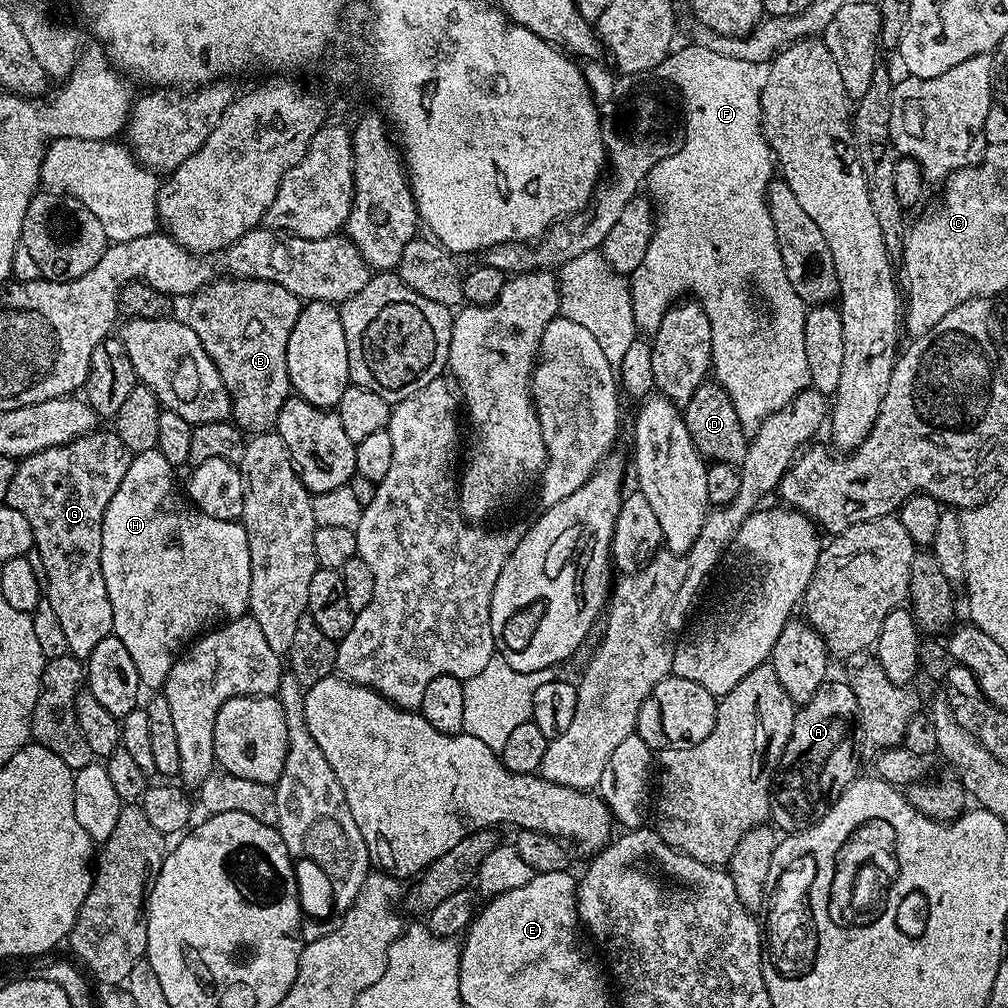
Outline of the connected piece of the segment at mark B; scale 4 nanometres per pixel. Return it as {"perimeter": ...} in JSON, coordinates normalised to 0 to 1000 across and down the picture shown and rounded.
{"perimeter":[[[211,277],[186,299],[185,319],[192,331],[196,331],[196,339],[200,339],[204,351],[208,351],[224,383],[233,424],[243,431],[269,429],[276,419],[276,407],[280,407],[280,399],[284,399],[290,389],[288,371],[284,367],[284,343],[288,339],[288,327],[292,327],[292,319],[296,319],[300,299],[297,294],[288,292],[284,284],[276,284],[272,280],[221,277]]]}

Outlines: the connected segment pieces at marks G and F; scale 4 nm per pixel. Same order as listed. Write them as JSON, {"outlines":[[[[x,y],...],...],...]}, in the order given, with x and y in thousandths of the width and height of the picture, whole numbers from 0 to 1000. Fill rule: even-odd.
{"outlines":[[[[113,427],[99,428],[89,428],[76,437],[70,437],[68,440],[50,442],[46,446],[38,446],[38,450],[23,453],[16,461],[14,474],[10,474],[10,486],[6,486],[6,494],[3,497],[11,504],[17,504],[26,514],[26,518],[30,518],[34,547],[42,554],[42,575],[46,580],[46,594],[50,597],[50,601],[54,601],[54,609],[58,609],[58,618],[62,620],[62,626],[65,628],[65,641],[68,648],[76,653],[85,653],[91,648],[93,641],[97,641],[97,637],[101,637],[101,633],[111,630],[109,589],[105,589],[105,573],[101,573],[101,514],[105,510],[105,502],[109,502],[109,494],[113,494],[117,481],[125,471],[125,466],[129,466],[129,458],[132,453],[132,449],[128,448],[121,438],[121,435],[117,435],[117,431]]],[[[684,42],[680,48],[674,48],[664,52],[660,60],[649,68],[650,74],[660,75],[675,90],[675,95],[679,98],[679,140],[677,137],[670,150],[663,156],[657,157],[657,161],[650,163],[643,171],[641,190],[651,211],[651,227],[647,230],[645,242],[641,244],[641,252],[638,253],[637,260],[633,260],[633,268],[625,271],[625,278],[627,278],[625,284],[622,280],[624,277],[616,271],[608,270],[593,248],[582,249],[573,253],[572,256],[563,258],[555,265],[552,274],[555,284],[555,313],[572,320],[573,323],[580,324],[592,336],[601,357],[609,365],[613,365],[627,338],[633,335],[631,321],[637,328],[643,329],[639,331],[650,331],[661,308],[667,305],[669,300],[686,292],[698,305],[706,320],[706,369],[709,380],[715,381],[720,391],[724,391],[724,399],[728,399],[728,407],[732,407],[732,419],[736,419],[739,429],[745,431],[752,427],[757,417],[764,415],[764,411],[776,409],[792,390],[803,384],[800,331],[798,330],[800,303],[796,295],[788,292],[788,284],[784,284],[784,276],[780,276],[780,268],[776,264],[776,252],[772,248],[772,240],[768,232],[768,220],[764,216],[762,207],[762,182],[768,177],[768,152],[762,144],[762,138],[758,135],[754,117],[754,94],[758,88],[760,67],[756,63],[736,62],[736,58],[720,58],[720,54],[708,54],[708,50],[700,50],[689,42]],[[746,289],[750,289],[760,301],[766,302],[766,314],[761,320],[754,314],[753,308],[746,303]]]]}

